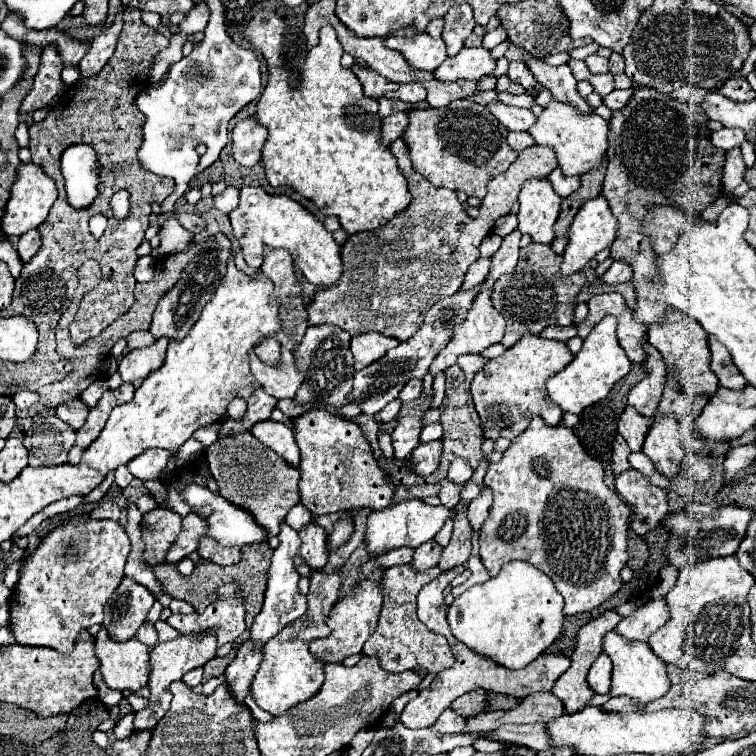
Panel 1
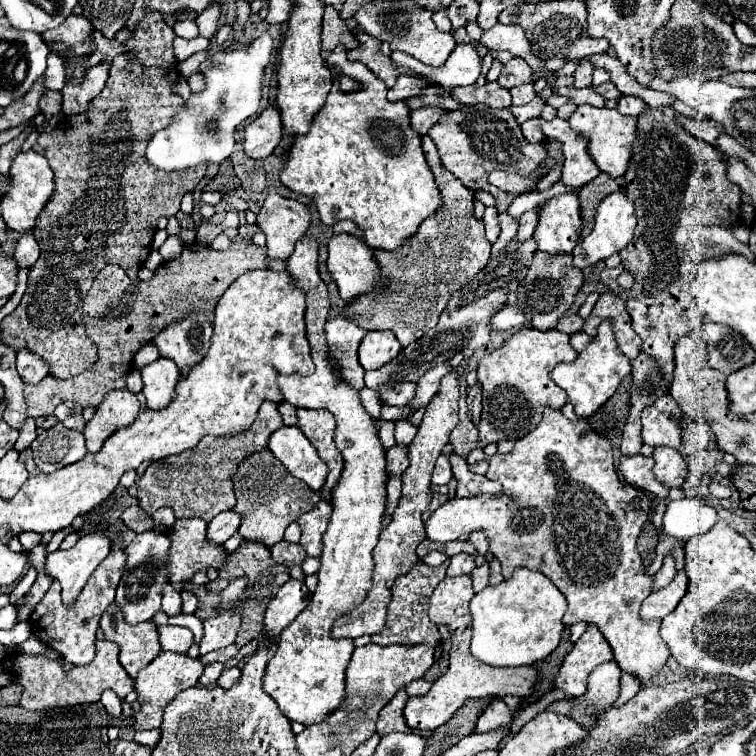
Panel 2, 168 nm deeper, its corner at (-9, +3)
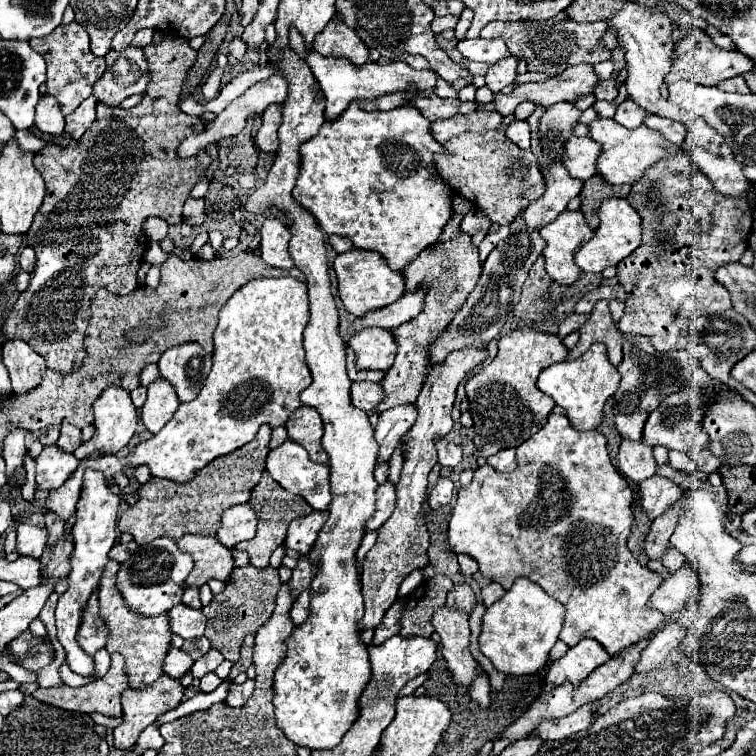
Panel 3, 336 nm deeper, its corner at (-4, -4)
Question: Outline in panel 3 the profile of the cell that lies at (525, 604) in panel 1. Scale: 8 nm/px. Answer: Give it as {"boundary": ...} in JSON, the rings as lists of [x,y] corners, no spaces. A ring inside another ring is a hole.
{"boundary":[[[521,578],[515,580],[513,588],[505,592],[501,600],[487,608],[483,616],[483,628],[479,636],[479,648],[491,664],[511,676],[529,676],[543,668],[549,660],[549,652],[559,640],[563,628],[565,608],[553,596],[543,592],[535,582]]]}

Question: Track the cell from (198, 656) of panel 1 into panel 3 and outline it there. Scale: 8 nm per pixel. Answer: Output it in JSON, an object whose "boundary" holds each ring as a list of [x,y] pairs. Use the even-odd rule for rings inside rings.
{"boundary":[[[163,674],[151,688],[143,688],[143,690],[133,690],[129,688],[127,692],[123,692],[121,696],[121,702],[123,702],[123,722],[113,730],[113,746],[115,748],[121,748],[121,750],[129,750],[135,746],[139,734],[149,726],[153,724],[161,714],[177,708],[181,704],[181,698],[183,698],[183,686],[179,680]]]}

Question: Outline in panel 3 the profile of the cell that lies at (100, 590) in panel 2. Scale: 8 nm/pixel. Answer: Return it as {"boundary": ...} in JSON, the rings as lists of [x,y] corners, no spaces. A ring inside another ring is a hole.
{"boundary":[[[95,590],[83,612],[83,624],[79,628],[79,642],[83,644],[83,650],[89,656],[93,656],[97,650],[101,650],[107,644],[107,640],[109,640],[109,630],[105,626],[105,620],[99,616],[99,600],[97,600],[97,590]]]}

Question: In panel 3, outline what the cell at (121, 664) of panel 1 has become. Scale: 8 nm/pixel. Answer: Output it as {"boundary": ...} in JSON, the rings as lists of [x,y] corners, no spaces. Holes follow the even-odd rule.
{"boundary":[[[111,560],[103,572],[101,586],[99,586],[99,604],[103,612],[103,620],[107,620],[107,626],[111,628],[111,642],[107,642],[107,652],[119,652],[125,656],[125,670],[129,676],[131,688],[141,688],[143,684],[151,686],[161,674],[163,674],[163,662],[167,656],[167,650],[171,648],[171,626],[167,612],[159,616],[141,616],[139,612],[133,612],[125,602],[117,588],[117,572],[121,570],[121,564]]]}

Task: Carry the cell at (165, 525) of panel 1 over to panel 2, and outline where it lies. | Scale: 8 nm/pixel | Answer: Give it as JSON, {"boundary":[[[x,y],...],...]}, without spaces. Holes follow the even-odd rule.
{"boundary":[[[176,519],[172,527],[168,527],[164,533],[170,539],[170,551],[166,559],[166,569],[168,569],[168,579],[176,587],[176,591],[182,591],[182,583],[190,581],[190,577],[196,571],[206,571],[208,567],[220,567],[226,557],[226,549],[222,545],[206,545],[204,533],[206,533],[208,523],[200,519]]]}

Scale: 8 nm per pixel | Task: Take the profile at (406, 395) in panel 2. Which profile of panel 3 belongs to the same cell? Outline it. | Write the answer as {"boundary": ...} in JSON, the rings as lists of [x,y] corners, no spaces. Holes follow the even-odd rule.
{"boundary":[[[353,382],[349,396],[351,396],[351,402],[355,404],[355,408],[373,412],[375,404],[379,404],[379,400],[383,400],[383,390],[375,382]]]}

